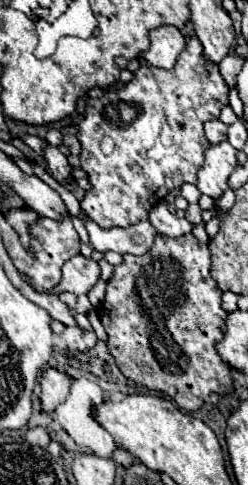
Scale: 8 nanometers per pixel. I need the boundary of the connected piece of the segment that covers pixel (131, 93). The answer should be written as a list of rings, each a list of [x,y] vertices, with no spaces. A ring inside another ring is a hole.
[[[186,38],[186,48],[180,52],[180,58],[174,68],[154,68],[140,58],[140,68],[134,72],[130,84],[114,92],[104,92],[100,98],[88,98],[86,114],[80,122],[78,140],[82,144],[82,168],[88,172],[92,190],[86,192],[82,200],[82,210],[102,228],[132,226],[148,218],[148,210],[158,204],[170,190],[180,188],[190,182],[196,184],[196,172],[202,168],[204,150],[210,148],[210,142],[204,136],[202,124],[218,118],[220,110],[228,104],[228,86],[224,84],[218,66],[206,64],[202,60],[202,44],[198,38]],[[102,140],[110,142],[112,154],[104,154]]]

